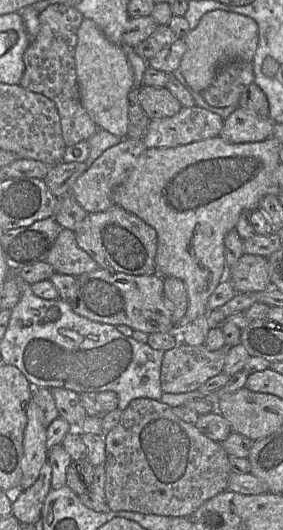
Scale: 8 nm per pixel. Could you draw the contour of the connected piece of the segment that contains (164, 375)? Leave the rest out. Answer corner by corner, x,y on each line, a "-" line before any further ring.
178,343
164,352
160,385
163,393
181,394
198,390
207,380
223,372
228,347
211,351
203,345

